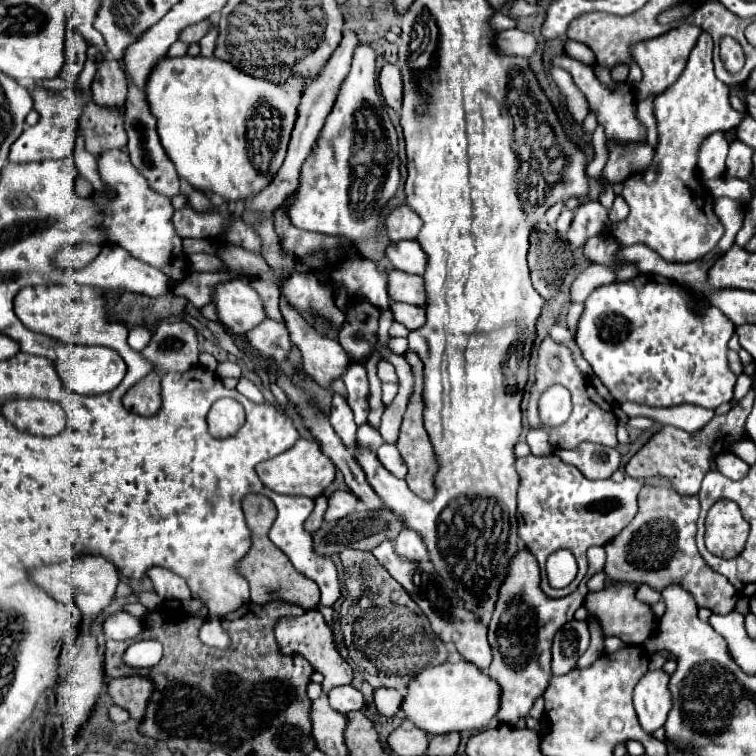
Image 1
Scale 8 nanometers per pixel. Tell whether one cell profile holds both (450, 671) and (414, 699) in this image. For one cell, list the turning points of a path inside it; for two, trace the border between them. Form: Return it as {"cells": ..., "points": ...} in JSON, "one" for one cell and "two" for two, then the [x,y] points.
{"cells":"one","points":[[429,679]]}

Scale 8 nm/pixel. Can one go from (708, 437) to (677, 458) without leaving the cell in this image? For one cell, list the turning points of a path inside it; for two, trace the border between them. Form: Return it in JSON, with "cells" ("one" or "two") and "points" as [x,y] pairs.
{"cells":"one","points":[[696,452],[677,456]]}

